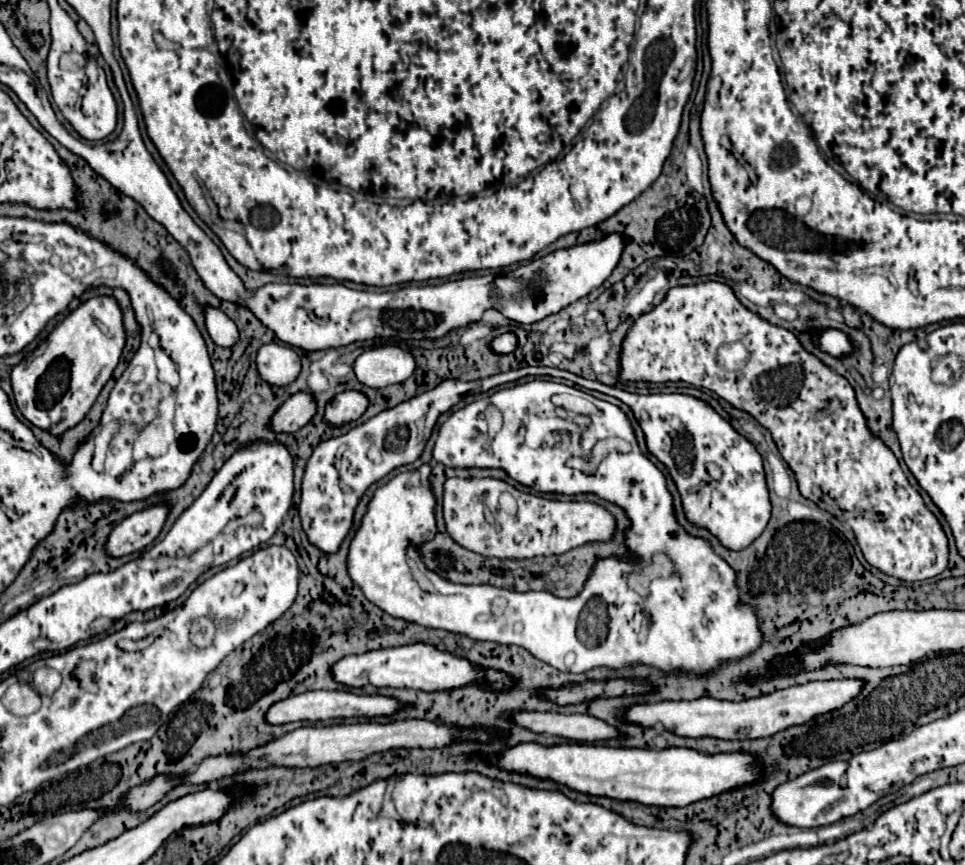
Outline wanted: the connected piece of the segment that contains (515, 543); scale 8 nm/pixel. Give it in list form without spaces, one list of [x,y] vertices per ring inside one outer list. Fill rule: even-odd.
[[[450,477],[444,481],[444,523],[446,523],[446,531],[448,535],[460,543],[462,547],[480,553],[484,557],[498,557],[498,559],[528,559],[532,555],[560,555],[564,551],[570,551],[578,545],[586,545],[586,543],[606,543],[614,537],[616,533],[616,519],[610,511],[606,511],[602,505],[598,503],[590,503],[590,501],[554,501],[554,499],[544,499],[532,493],[524,493],[514,489],[512,485],[508,485],[502,479],[494,479],[494,477],[470,477],[470,479],[460,479],[460,477]],[[500,493],[512,493],[518,501],[518,511],[516,515],[508,515],[508,513],[498,513],[498,495]],[[484,507],[490,507],[494,513],[494,523],[488,523],[484,519]]]

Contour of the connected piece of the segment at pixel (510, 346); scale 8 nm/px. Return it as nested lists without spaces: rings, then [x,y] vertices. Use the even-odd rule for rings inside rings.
[[[508,331],[508,333],[502,333],[498,337],[494,337],[490,341],[490,349],[496,353],[496,355],[508,355],[508,353],[514,353],[518,349],[518,337],[516,333]]]

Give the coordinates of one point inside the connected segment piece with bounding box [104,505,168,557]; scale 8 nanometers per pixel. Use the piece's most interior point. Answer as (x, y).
(135, 532)

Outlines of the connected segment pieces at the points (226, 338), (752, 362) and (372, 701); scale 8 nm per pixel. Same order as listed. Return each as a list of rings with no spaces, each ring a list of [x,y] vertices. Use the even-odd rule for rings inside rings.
[[[208,311],[206,329],[212,341],[220,347],[232,347],[238,341],[238,329],[222,311]]]
[[[708,281],[670,289],[658,307],[634,321],[622,343],[620,359],[622,379],[654,383],[686,381],[694,387],[706,387],[734,407],[748,411],[772,433],[784,461],[798,479],[800,493],[852,527],[864,559],[872,567],[906,582],[932,579],[948,567],[948,539],[938,519],[928,511],[920,493],[908,483],[894,453],[868,431],[850,383],[804,351],[790,331],[770,325],[742,307],[728,285]],[[732,341],[742,341],[750,351],[750,359],[740,371],[726,371],[716,363],[718,347]]]
[[[308,691],[292,699],[274,703],[268,709],[268,723],[290,723],[290,721],[328,721],[328,719],[352,719],[352,717],[392,717],[404,709],[404,703],[396,697],[386,695],[358,695],[350,691]]]

